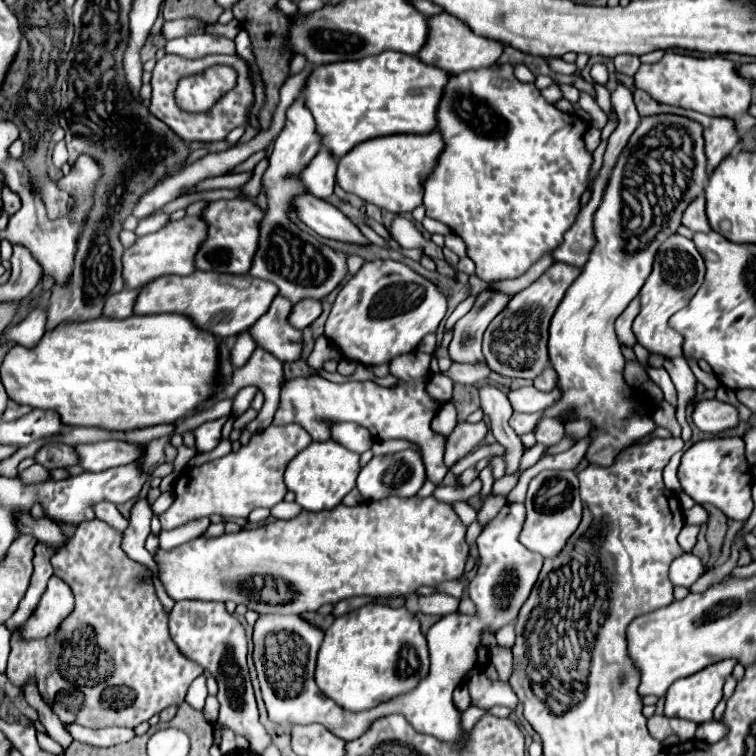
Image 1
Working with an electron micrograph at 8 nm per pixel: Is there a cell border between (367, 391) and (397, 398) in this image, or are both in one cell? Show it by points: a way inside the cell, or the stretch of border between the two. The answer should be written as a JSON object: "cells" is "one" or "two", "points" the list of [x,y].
{"cells":"one","points":[[379,403]]}

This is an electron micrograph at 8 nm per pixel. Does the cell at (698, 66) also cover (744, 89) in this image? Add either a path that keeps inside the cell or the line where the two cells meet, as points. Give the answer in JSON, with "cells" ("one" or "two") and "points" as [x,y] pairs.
{"cells":"one","points":[[723,68]]}

